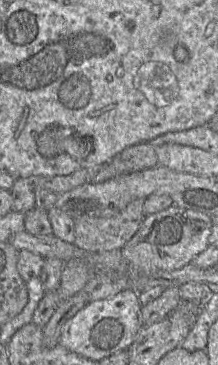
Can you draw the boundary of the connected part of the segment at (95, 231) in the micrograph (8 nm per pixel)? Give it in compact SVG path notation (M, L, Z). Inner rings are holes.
M137 199L129 203L120 213L111 217L80 217L74 220L74 244L92 253L121 249L138 231L144 218L145 199Z

